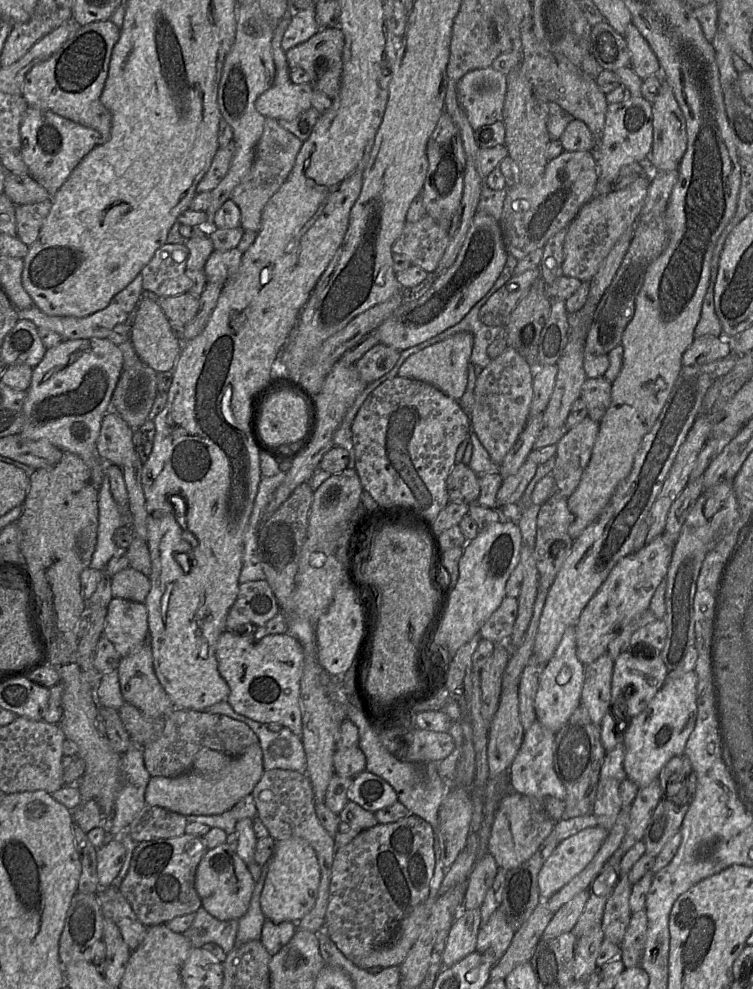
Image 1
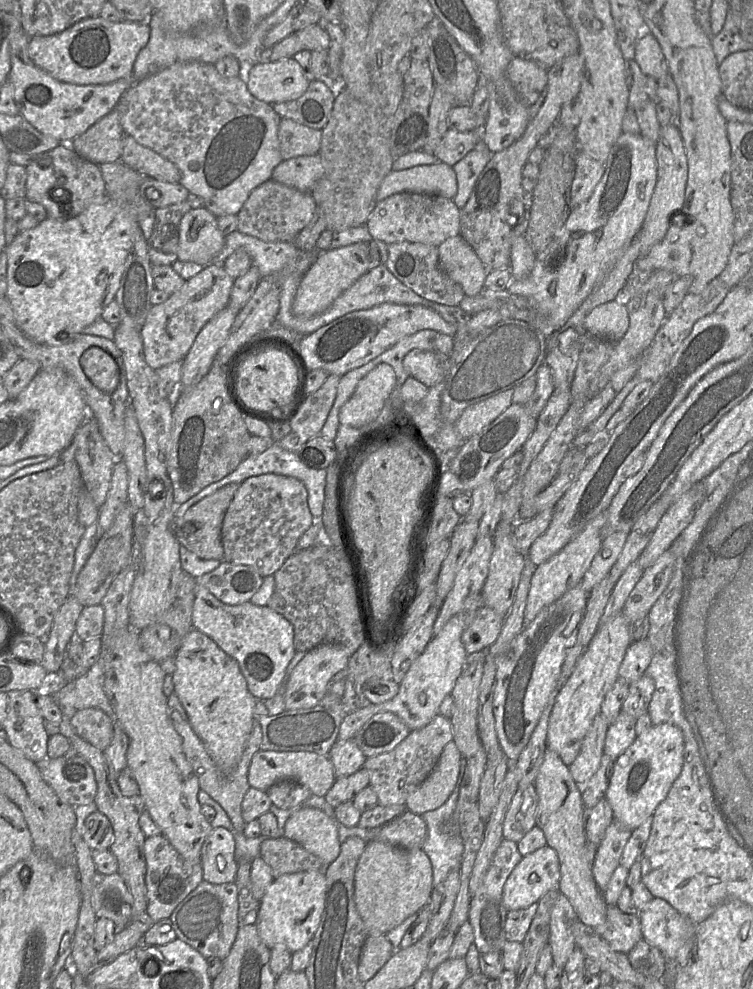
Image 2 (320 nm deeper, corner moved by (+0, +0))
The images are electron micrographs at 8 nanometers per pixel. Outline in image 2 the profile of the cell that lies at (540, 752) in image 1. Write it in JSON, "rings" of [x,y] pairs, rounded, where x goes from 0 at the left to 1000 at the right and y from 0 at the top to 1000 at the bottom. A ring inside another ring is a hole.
{"rings":[[[709,793],[689,795],[668,833],[668,847],[689,851],[710,834],[714,805]]]}

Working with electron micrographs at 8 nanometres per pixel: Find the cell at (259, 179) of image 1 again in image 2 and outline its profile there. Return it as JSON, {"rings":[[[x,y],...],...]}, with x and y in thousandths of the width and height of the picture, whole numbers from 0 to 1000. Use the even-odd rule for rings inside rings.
{"rings":[[[373,119],[369,140],[375,162],[382,162],[396,158],[422,156],[428,133],[426,131],[412,129],[386,120]]]}

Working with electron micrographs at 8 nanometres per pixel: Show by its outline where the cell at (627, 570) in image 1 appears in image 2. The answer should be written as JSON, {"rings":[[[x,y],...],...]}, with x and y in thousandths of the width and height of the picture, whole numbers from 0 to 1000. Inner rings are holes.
{"rings":[[[826,619],[798,631],[738,706],[729,726],[726,756],[737,759],[753,775],[766,766],[790,724],[798,721],[805,702],[822,687],[822,674],[838,651],[837,634]]]}

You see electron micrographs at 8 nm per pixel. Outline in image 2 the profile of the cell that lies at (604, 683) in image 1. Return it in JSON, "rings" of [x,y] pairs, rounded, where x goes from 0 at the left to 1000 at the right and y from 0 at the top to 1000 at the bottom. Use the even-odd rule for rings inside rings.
{"rings":[[[799,721],[793,722],[766,766],[756,775],[762,790],[772,796],[780,793],[797,776],[807,735],[809,732]]]}

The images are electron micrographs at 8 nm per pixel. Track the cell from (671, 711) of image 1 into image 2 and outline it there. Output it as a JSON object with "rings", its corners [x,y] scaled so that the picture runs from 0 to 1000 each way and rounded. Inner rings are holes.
{"rings":[[[891,732],[866,733],[847,743],[842,751],[817,769],[815,780],[803,803],[815,829],[843,839],[886,806],[908,771],[908,744],[903,736]]]}

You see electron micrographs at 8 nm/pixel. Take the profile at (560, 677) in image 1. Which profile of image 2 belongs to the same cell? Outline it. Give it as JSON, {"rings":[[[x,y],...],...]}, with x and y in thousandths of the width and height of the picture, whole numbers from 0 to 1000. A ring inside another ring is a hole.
{"rings":[[[729,756],[709,794],[714,805],[712,835],[722,841],[726,854],[738,859],[744,872],[741,899],[756,909],[769,931],[797,945],[803,940],[807,915],[789,890],[786,873],[778,867],[778,817],[773,810],[773,796],[762,790],[756,775]]]}

